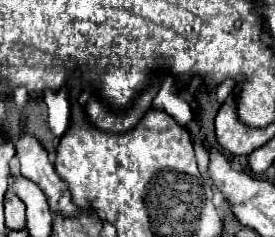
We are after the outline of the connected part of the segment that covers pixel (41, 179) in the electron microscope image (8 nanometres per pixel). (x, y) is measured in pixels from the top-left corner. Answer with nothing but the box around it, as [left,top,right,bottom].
[17,133,79,217]

